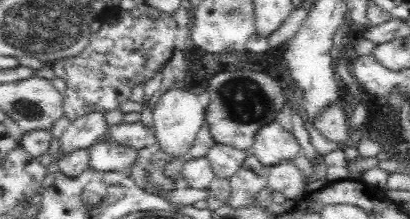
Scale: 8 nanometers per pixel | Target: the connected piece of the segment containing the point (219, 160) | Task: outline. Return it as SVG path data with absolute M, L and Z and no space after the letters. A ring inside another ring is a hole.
M215 144L207 151L205 157L209 159L214 176L229 179L241 168L248 154L248 151L237 150L226 144Z

